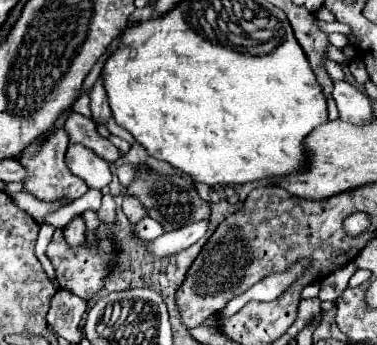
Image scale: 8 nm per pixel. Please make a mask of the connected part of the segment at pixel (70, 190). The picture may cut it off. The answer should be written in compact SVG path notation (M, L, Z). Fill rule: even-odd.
M55 128L53 132L49 132L49 134L45 132L45 134L41 134L41 138L35 138L31 142L31 146L19 154L19 162L29 172L29 178L23 184L23 192L33 194L37 200L45 200L45 202L51 202L57 198L67 198L71 202L87 192L85 182L81 182L81 178L77 178L75 174L69 174L69 168L63 162L63 154L65 154L67 146L69 146L69 138L67 138L65 130Z

